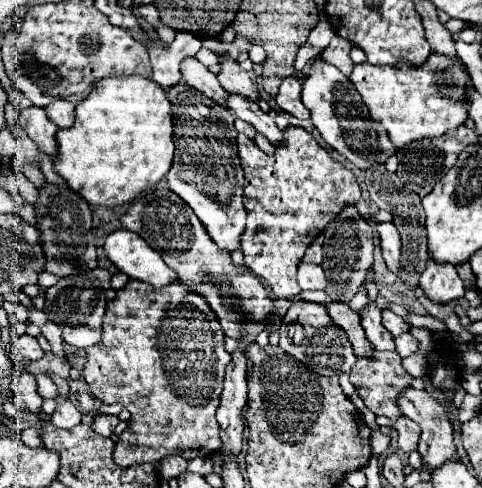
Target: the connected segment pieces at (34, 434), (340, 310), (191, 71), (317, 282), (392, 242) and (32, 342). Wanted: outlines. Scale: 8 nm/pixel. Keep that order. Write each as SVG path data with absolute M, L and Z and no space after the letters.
M38 426L26 428L26 430L22 432L22 442L24 442L26 446L30 446L30 448L40 448L40 446L42 446L42 440L38 438Z
M332 302L332 304L328 304L328 314L330 314L332 322L346 332L348 340L352 342L352 348L354 348L356 356L374 358L372 346L370 346L370 342L368 342L368 338L366 338L366 334L362 330L362 326L360 326L360 314L358 312L354 312L346 304Z
M186 58L186 60L182 60L180 70L182 70L182 78L188 86L202 92L204 96L214 100L216 104L226 106L226 94L228 92L220 86L218 78L204 64L200 64L196 58Z
M300 264L298 266L298 284L302 290L324 290L328 280L322 266L318 264Z
M392 222L378 224L378 238L380 238L380 248L384 262L388 268L398 274L398 260L400 260L400 234Z
M24 334L18 342L12 344L10 356L20 358L20 360L12 360L12 364L14 364L14 376L20 376L20 374L26 370L26 368L22 368L22 366L26 366L26 364L30 364L30 362L34 362L34 360L40 360L40 358L44 356L44 352L42 352L42 348L38 346L38 340L36 340L34 336Z

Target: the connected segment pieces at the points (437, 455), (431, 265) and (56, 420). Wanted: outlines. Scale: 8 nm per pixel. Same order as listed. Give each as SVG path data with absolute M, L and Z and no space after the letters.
M408 388L408 390L400 396L398 406L400 406L400 410L402 410L410 420L414 420L416 424L420 424L420 428L422 428L418 452L420 452L420 456L422 456L422 460L424 460L428 472L438 470L442 464L446 464L446 462L458 458L456 446L454 446L454 436L452 436L452 424L450 424L450 420L448 420L448 414L446 414L446 410L442 408L442 404L440 404L432 394L428 394L426 390Z
M428 258L426 270L420 274L420 286L424 296L436 304L448 304L464 298L466 294L456 268L450 264L436 264L432 258Z
M58 398L58 406L50 416L52 424L56 428L64 428L64 430L70 430L76 424L80 424L80 418L82 418L82 414L80 414L78 406L72 400L64 400L64 398Z

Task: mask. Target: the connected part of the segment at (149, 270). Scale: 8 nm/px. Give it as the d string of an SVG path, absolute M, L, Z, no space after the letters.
M120 228L112 232L104 242L104 252L120 272L134 280L146 282L154 288L178 282L178 276L170 266L166 266L162 256L130 230Z

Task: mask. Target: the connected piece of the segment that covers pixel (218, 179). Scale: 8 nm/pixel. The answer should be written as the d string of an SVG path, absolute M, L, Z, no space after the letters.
M178 120L174 124L176 156L166 174L170 190L194 210L216 246L230 254L240 250L240 236L246 226L246 210L242 204L244 172L238 158L236 134L238 132L224 122Z

